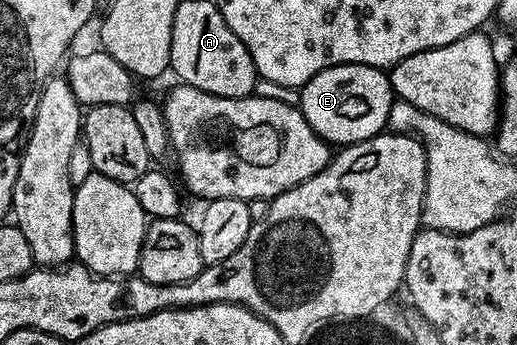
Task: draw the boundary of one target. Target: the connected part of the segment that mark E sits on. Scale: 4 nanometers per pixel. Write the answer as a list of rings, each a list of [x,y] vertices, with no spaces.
[[[333,65],[320,71],[300,90],[302,102],[300,108],[304,119],[331,146],[345,147],[355,145],[358,141],[367,141],[383,132],[388,123],[388,111],[396,100],[394,89],[390,86],[389,76],[383,70],[371,65]]]

